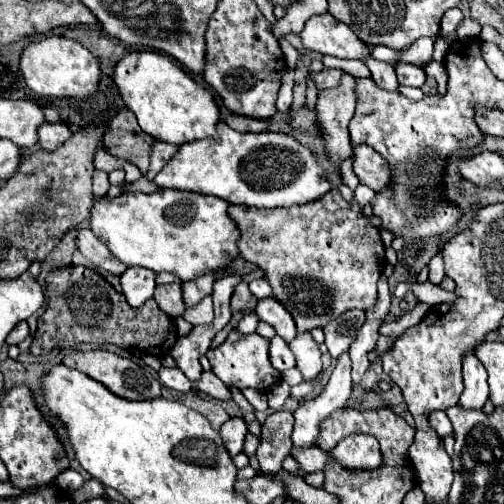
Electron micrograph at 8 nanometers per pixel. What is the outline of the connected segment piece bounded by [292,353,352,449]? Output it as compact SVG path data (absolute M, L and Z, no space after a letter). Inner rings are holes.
M344 353L344 357L338 357L338 363L324 391L318 397L300 403L300 407L294 411L294 419L296 419L292 433L294 447L296 449L314 447L320 435L320 423L326 417L330 417L334 411L344 409L350 393L352 393L350 357L348 353Z

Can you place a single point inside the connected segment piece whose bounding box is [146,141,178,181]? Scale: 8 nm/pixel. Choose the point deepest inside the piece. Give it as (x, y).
(160, 152)

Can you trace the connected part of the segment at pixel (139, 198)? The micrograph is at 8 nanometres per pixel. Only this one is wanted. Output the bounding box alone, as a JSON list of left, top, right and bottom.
[90,189,240,281]

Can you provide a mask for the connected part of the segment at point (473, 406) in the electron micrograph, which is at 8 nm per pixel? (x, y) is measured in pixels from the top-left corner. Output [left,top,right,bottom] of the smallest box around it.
[460,353,488,411]

